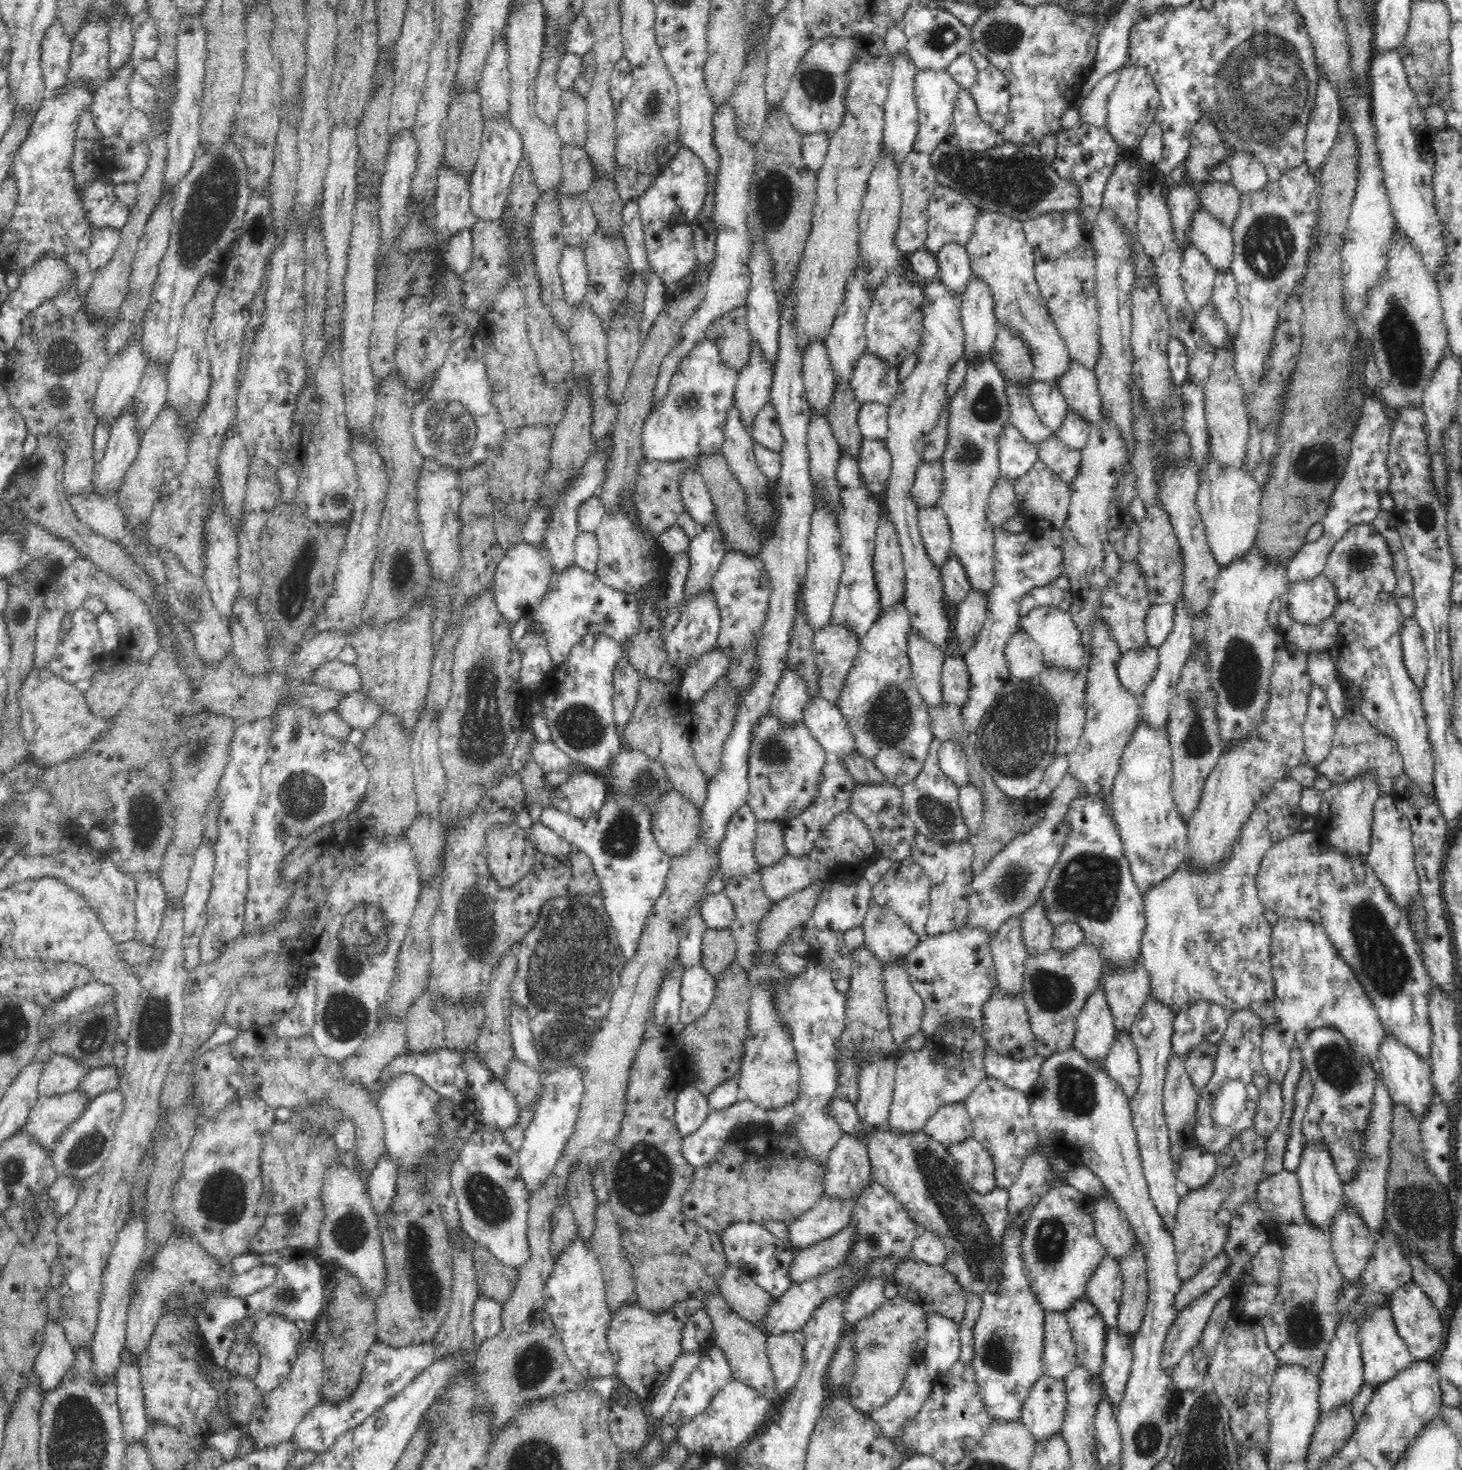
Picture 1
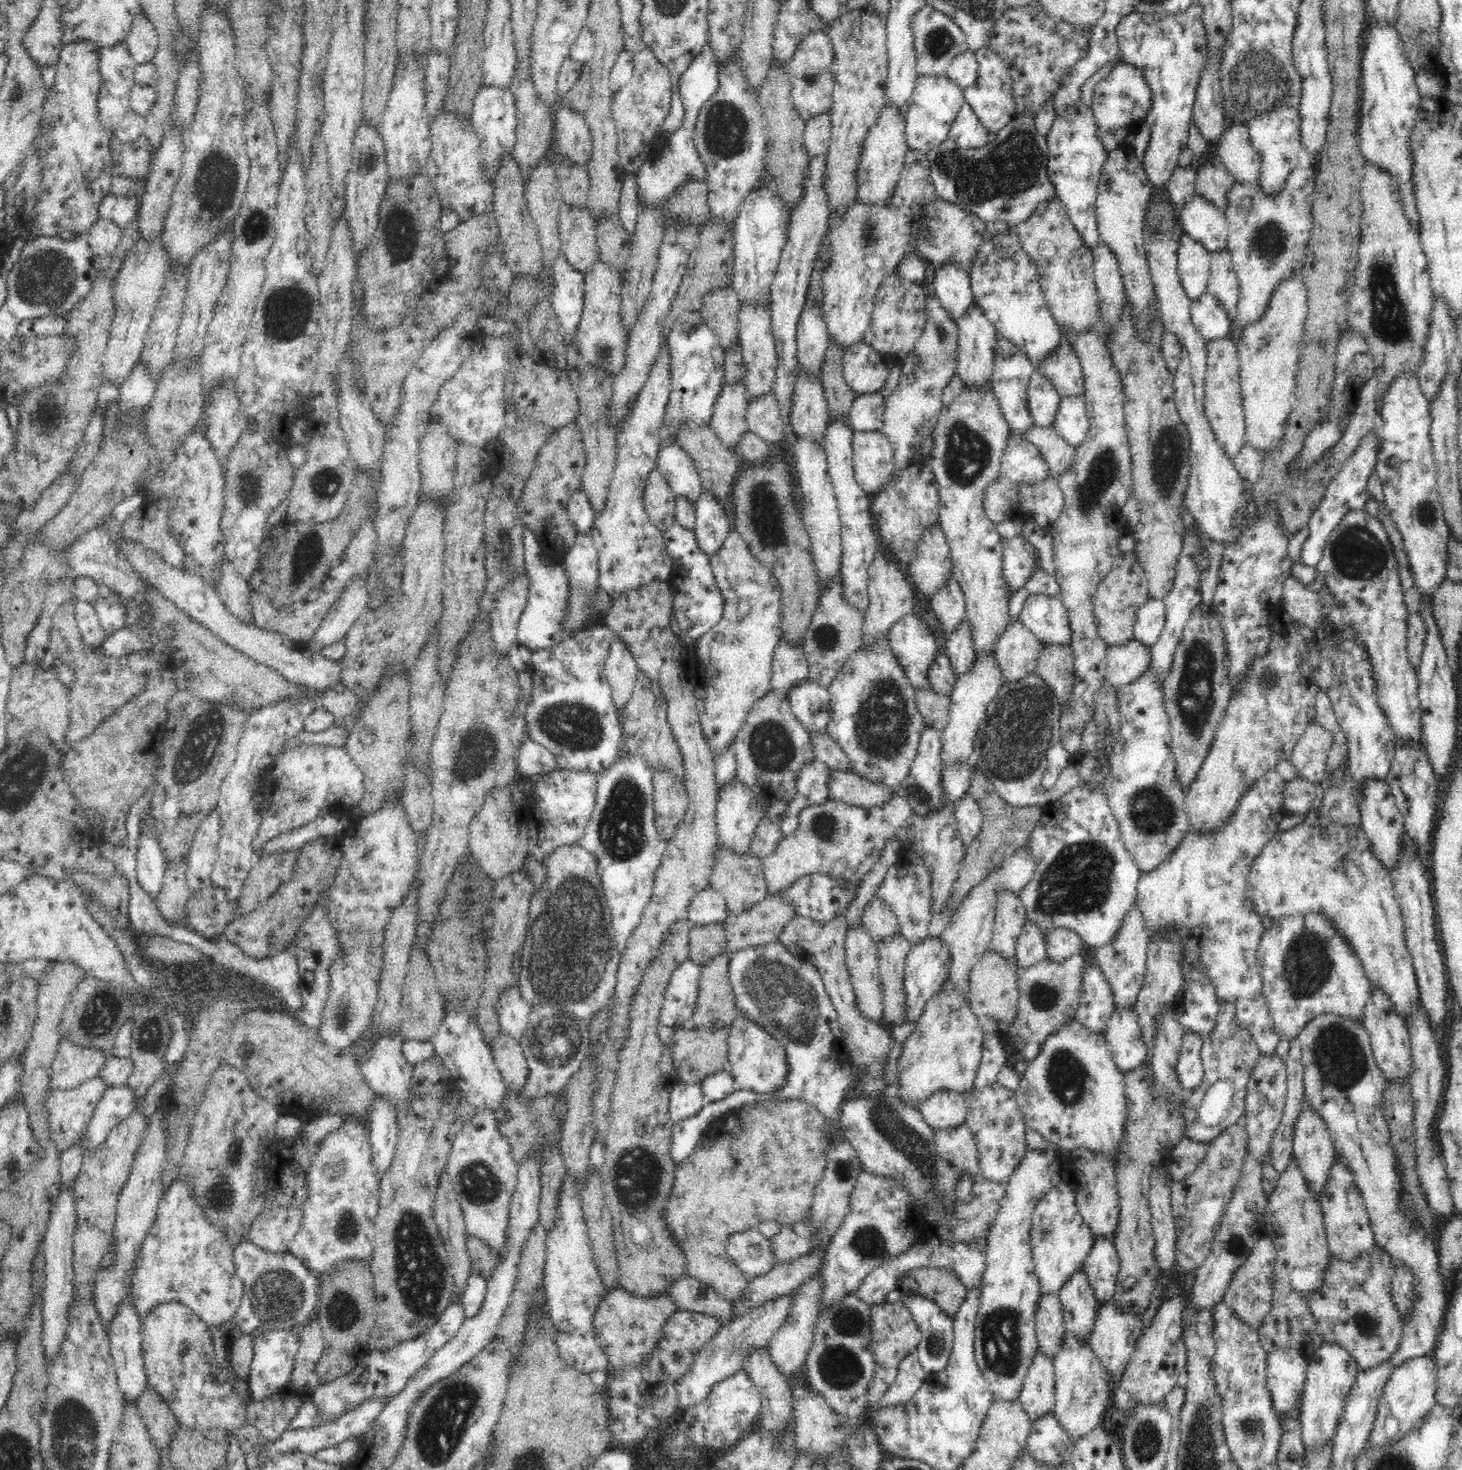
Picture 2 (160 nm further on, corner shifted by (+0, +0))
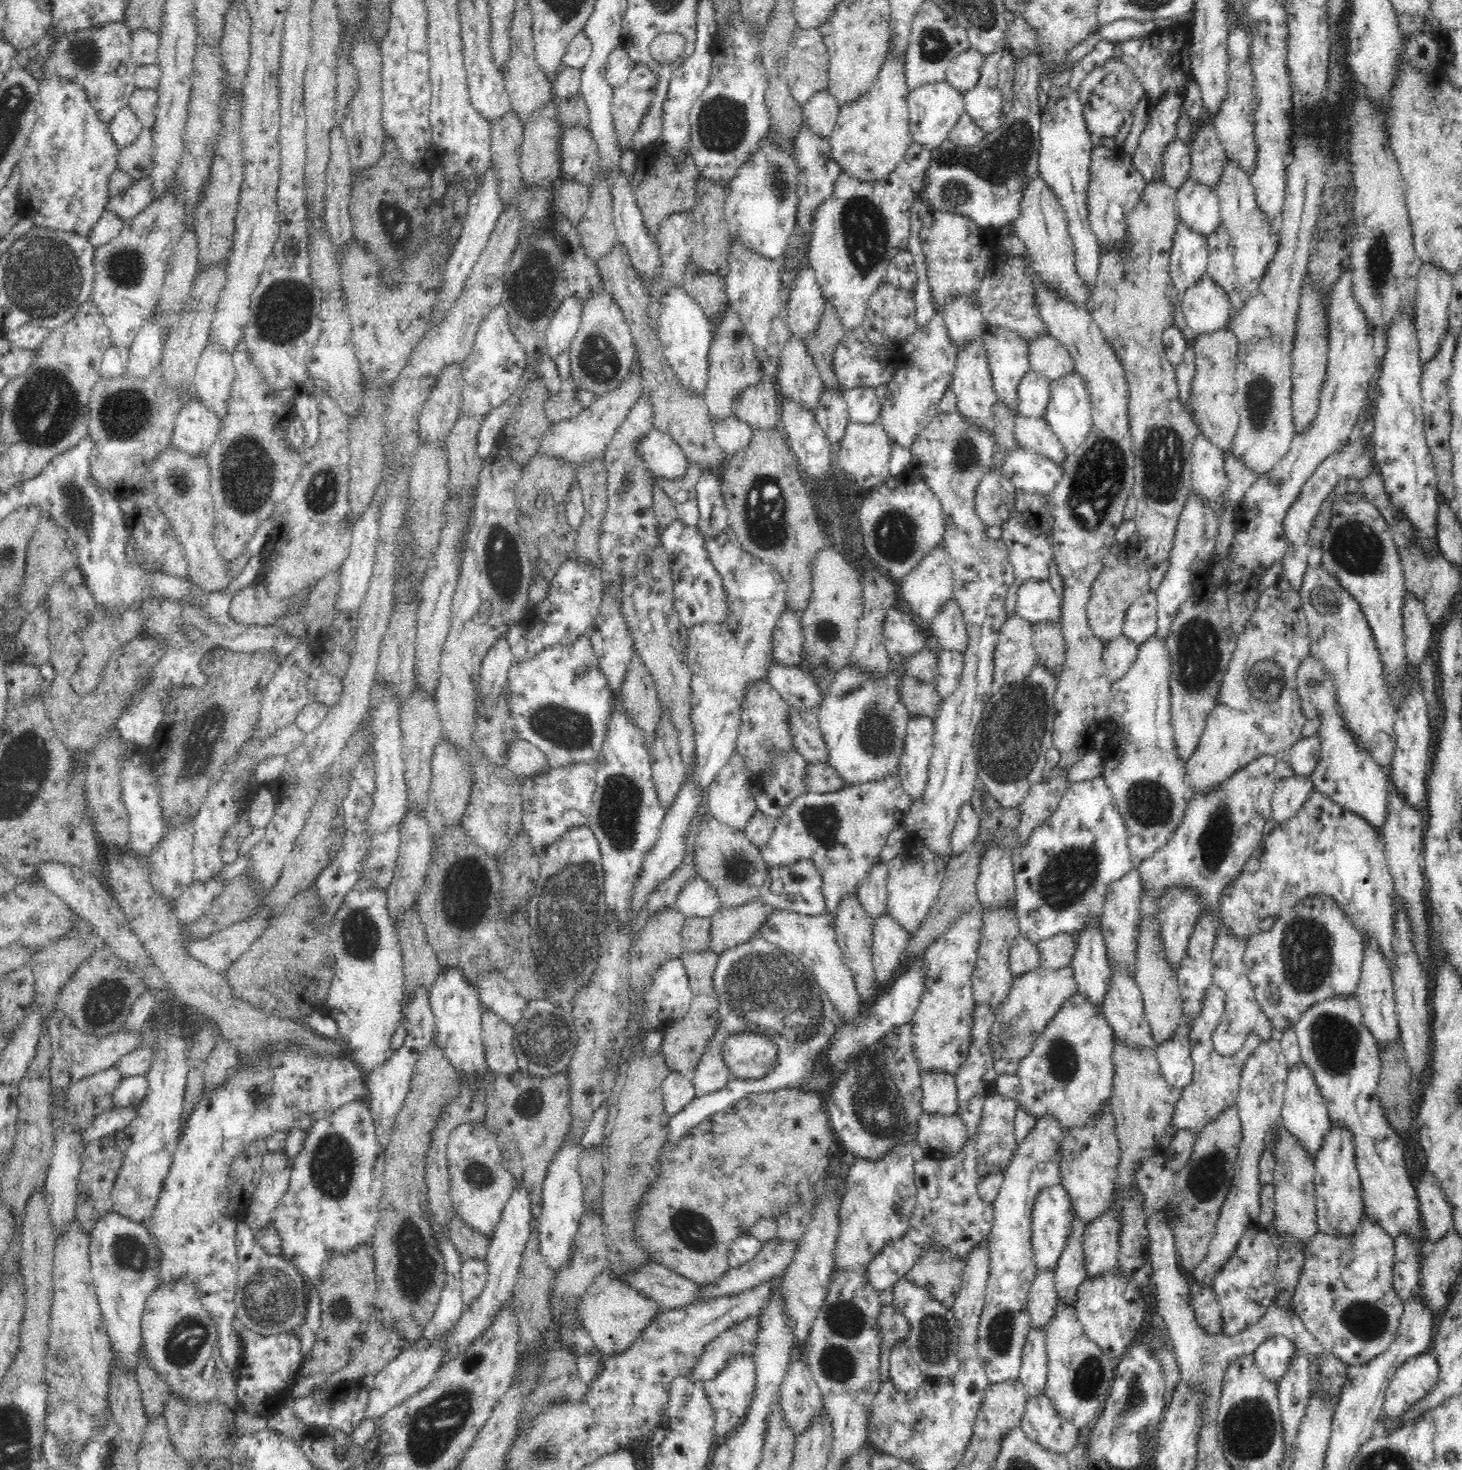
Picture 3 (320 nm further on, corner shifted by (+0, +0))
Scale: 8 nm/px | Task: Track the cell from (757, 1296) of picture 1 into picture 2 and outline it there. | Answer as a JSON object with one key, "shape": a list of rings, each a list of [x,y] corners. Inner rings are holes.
{"shape":[[[770,1098],[769,1101],[734,1110],[712,1123],[686,1162],[677,1163],[676,1182],[669,1194],[663,1219],[686,1255],[688,1276],[706,1283],[729,1302],[744,1294],[749,1278],[729,1258],[728,1238],[736,1232],[756,1228],[764,1221],[790,1225],[807,1220],[816,1185],[826,1170],[827,1154],[833,1142],[830,1136],[831,1122],[816,1106],[798,1098],[791,1099],[774,1102]]]}

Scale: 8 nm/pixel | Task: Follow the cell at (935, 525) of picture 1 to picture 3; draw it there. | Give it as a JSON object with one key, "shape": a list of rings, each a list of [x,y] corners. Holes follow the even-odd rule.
{"shape":[[[942,543],[940,546],[928,554],[916,566],[912,573],[907,574],[898,584],[900,596],[908,602],[910,610],[922,618],[922,622],[931,625],[934,616],[942,612],[942,608],[948,604],[948,600],[953,598],[954,577],[952,577],[952,570],[949,567],[947,553],[944,551]]]}

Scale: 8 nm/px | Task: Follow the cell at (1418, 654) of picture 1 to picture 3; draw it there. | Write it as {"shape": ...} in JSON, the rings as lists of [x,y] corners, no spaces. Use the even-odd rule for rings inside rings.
{"shape":[[[1406,590],[1403,599],[1404,644],[1407,662],[1414,668],[1418,668],[1430,648],[1434,627],[1429,622],[1424,603],[1412,596],[1412,592]]]}

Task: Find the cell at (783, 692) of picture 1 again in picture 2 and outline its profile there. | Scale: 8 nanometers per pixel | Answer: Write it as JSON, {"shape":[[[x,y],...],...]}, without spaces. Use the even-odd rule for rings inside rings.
{"shape":[[[781,637],[773,657],[772,689],[787,699],[794,685],[809,678],[805,652],[800,645],[792,645]]]}

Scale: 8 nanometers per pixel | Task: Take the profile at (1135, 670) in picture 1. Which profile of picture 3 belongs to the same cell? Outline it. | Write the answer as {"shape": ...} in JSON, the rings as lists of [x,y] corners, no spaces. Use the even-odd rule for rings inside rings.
{"shape":[[[1123,635],[1104,642],[1102,656],[1108,679],[1114,682],[1122,678],[1134,664],[1138,651],[1139,645]]]}

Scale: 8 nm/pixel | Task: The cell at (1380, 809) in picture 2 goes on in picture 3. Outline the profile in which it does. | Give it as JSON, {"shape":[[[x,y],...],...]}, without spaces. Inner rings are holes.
{"shape":[[[1312,653],[1305,656],[1296,673],[1296,684],[1297,695],[1305,717],[1309,720],[1312,718],[1321,720],[1316,734],[1320,740],[1320,758],[1317,760],[1316,770],[1310,776],[1313,785],[1327,798],[1366,819],[1381,834],[1388,812],[1390,784],[1387,776],[1392,773],[1392,770],[1384,770],[1362,745],[1358,745],[1356,737],[1352,735],[1352,731],[1348,729],[1340,713],[1334,679],[1330,677],[1328,671],[1324,671],[1322,660],[1312,656]]]}

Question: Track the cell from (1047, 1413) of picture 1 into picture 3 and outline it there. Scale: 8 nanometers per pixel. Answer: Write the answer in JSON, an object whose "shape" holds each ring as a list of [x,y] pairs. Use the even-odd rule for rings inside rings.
{"shape":[[[1031,1326],[1024,1348],[1021,1350],[1019,1379],[1026,1391],[1026,1398],[1045,1393],[1048,1374],[1048,1353],[1045,1330]]]}

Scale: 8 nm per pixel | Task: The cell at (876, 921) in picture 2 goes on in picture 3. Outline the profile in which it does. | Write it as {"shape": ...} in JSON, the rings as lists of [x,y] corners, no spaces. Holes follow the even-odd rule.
{"shape":[[[878,861],[868,871],[868,878],[857,888],[856,893],[862,907],[873,919],[887,912],[888,867],[884,861]]]}

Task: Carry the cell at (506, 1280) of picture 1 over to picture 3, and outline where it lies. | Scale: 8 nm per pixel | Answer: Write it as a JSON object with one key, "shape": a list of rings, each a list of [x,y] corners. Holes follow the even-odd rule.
{"shape":[[[457,1212],[452,1218],[449,1218],[448,1226],[449,1238],[462,1261],[470,1258],[487,1259],[490,1238],[477,1232]]]}

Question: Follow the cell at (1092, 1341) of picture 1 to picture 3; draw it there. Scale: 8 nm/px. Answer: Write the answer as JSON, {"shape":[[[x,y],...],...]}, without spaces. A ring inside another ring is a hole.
{"shape":[[[1074,1211],[1071,1231],[1067,1238],[1068,1244],[1066,1244],[1062,1255],[1059,1256],[1054,1270],[1059,1300],[1064,1301],[1066,1305],[1070,1305],[1072,1308],[1079,1286],[1088,1277],[1083,1252],[1085,1226],[1086,1223],[1083,1223],[1082,1219]]]}

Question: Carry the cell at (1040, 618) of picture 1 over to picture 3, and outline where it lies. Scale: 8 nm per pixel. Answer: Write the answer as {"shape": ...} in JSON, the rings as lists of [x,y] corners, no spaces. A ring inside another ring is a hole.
{"shape":[[[1027,580],[1018,589],[1014,614],[1020,615],[1031,624],[1061,624],[1061,606],[1062,599],[1049,580]]]}

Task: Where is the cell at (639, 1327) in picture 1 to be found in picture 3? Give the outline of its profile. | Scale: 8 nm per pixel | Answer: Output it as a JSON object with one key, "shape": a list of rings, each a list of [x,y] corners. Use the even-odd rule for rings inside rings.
{"shape":[[[609,1267],[596,1275],[579,1299],[577,1308],[581,1325],[588,1331],[603,1357],[624,1352],[640,1336],[651,1318],[658,1314],[653,1300],[616,1278]]]}

